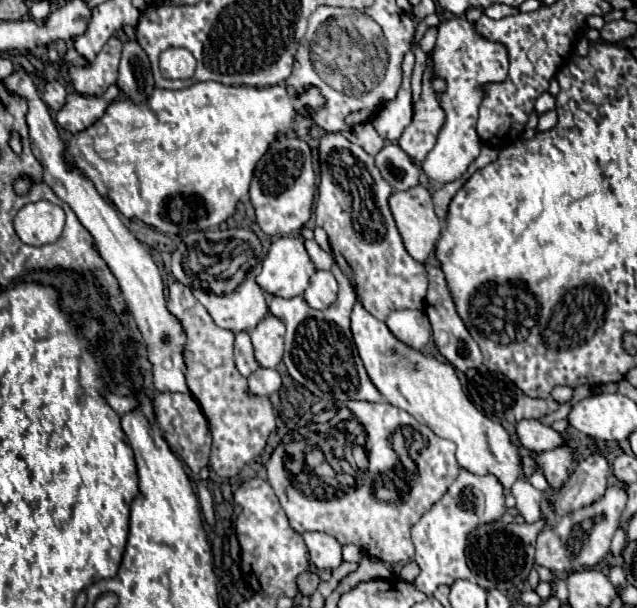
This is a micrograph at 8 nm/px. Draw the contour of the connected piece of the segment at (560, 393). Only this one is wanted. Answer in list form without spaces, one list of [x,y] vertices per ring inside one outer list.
[[[556,386],[551,392],[551,397],[560,405],[569,402],[574,394],[574,389],[570,386]]]

